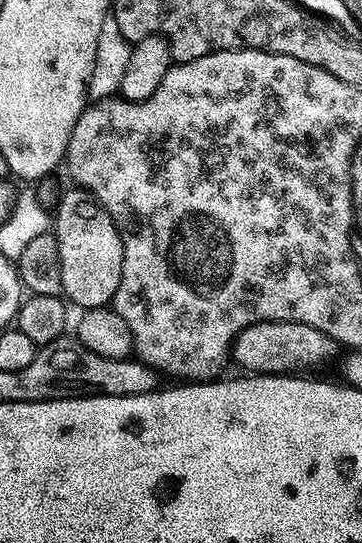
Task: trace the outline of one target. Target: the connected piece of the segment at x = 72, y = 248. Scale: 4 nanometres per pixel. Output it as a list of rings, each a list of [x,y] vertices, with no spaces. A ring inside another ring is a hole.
[[[70,189],[59,199],[59,208],[53,211],[53,234],[57,249],[61,253],[61,281],[63,295],[79,309],[105,307],[114,300],[117,285],[121,285],[121,265],[123,264],[123,242],[115,222],[100,203],[91,196],[91,192],[82,189]]]

